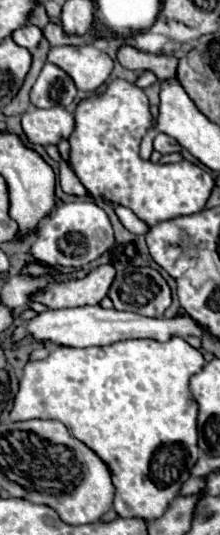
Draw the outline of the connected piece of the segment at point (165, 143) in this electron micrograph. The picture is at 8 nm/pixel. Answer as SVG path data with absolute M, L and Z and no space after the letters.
M166 133L156 135L156 139L154 139L154 149L160 151L162 155L168 155L168 153L182 153L180 143L178 143L176 139L172 139L170 135L166 135Z

